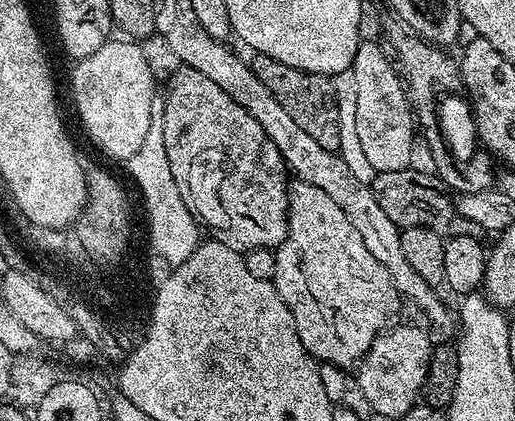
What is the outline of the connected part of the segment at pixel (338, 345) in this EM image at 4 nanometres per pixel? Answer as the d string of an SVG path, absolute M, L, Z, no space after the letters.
M296 182L289 187L288 229L284 235L283 242L276 245L274 253L276 261L274 262L274 274L271 282L276 288L276 293L282 298L282 302L286 302L290 314L294 318L294 326L298 330L298 338L305 350L312 355L313 360L333 364L345 370L351 369L353 366L359 365L361 358L368 353L374 341L383 332L388 331L389 328L397 323L398 317L396 315L400 312L402 297L394 286L394 278L390 278L390 274L386 271L386 266L382 266L382 262L377 262L374 254L370 254L370 250L366 250L366 245L362 242L362 234L358 234L358 230L354 230L354 226L350 226L350 218L346 218L346 214L342 214L342 209L324 191L318 190L318 186Z

